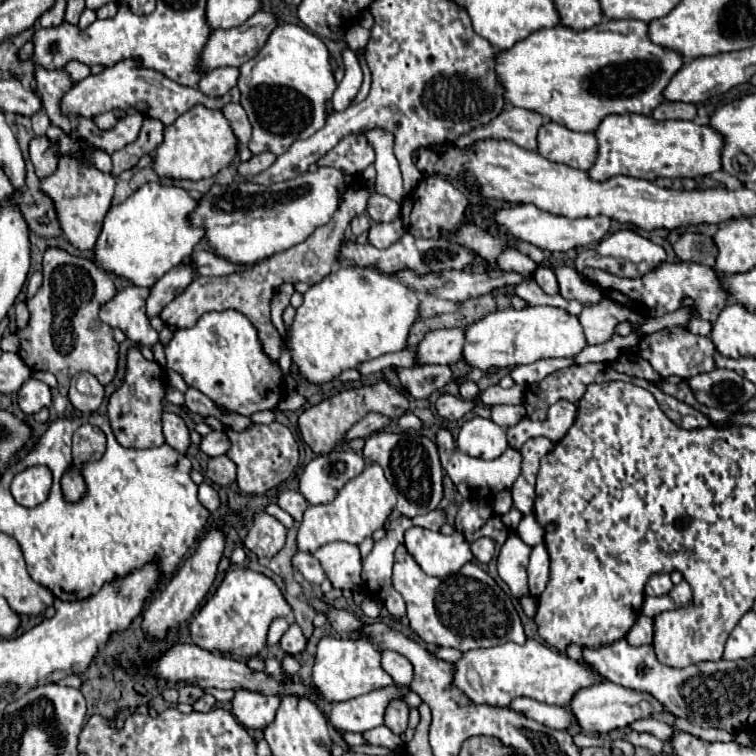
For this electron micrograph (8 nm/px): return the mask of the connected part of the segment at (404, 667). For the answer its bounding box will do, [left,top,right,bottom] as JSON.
[381,649,413,685]

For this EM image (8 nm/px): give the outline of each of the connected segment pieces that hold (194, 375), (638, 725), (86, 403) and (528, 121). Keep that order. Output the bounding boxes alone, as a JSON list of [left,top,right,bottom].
[[165,309,281,415],[629,717,673,741],[67,373,103,413],[457,107,543,151]]

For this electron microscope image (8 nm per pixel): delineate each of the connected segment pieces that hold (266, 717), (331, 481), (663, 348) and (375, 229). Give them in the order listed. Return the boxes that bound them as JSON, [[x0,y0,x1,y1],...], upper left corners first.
[[231,691,281,729],[299,449,363,505],[639,327,715,379],[369,219,405,249]]

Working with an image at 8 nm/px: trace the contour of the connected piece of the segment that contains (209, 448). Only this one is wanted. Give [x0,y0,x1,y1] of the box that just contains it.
[201,431,231,457]

